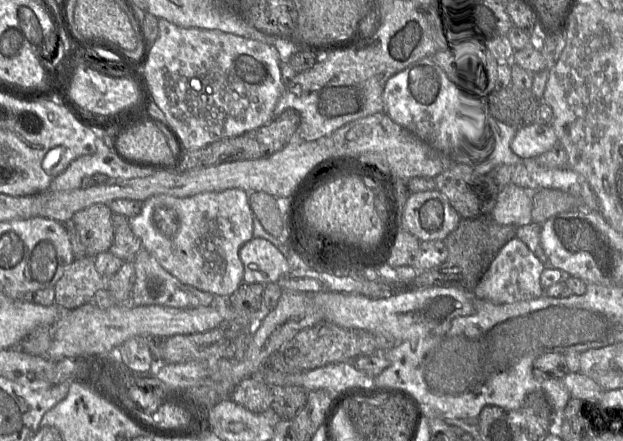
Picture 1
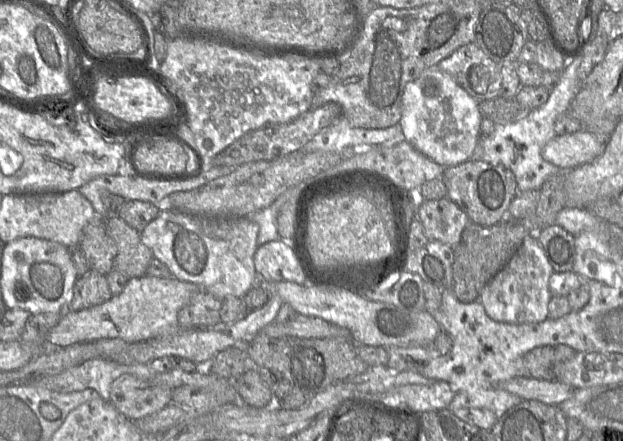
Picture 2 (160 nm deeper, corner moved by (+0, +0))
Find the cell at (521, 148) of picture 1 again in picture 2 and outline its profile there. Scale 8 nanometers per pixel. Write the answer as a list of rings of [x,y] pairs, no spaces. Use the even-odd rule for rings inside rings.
[[[582,129],[570,134],[556,135],[542,148],[541,155],[560,170],[572,170],[593,161],[604,148],[605,143]]]

